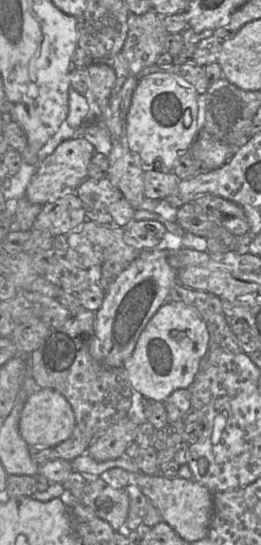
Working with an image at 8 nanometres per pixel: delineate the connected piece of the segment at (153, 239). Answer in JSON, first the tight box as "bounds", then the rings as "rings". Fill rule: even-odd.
{"bounds":[124,219,166,251],"rings":[[[132,219],[125,227],[124,242],[140,251],[156,248],[163,240],[166,228],[158,220]]]}

